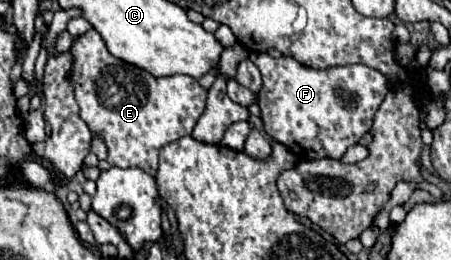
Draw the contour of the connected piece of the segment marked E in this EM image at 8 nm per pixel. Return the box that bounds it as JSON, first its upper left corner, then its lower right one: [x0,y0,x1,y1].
[72,31,206,175]

